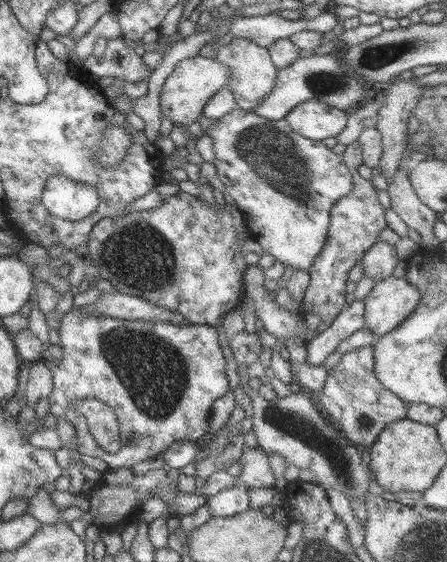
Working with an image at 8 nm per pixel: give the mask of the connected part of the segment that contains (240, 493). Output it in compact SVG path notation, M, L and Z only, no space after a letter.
M234 484L214 495L208 495L205 500L212 517L229 517L248 509L247 488Z

